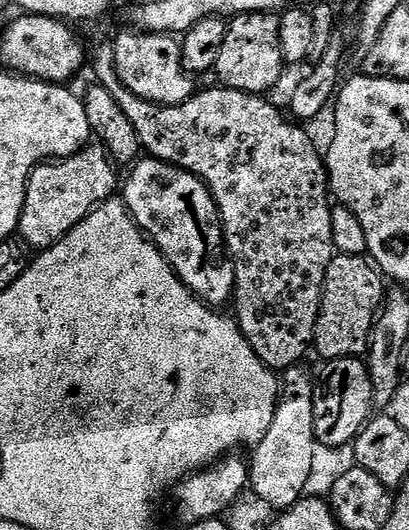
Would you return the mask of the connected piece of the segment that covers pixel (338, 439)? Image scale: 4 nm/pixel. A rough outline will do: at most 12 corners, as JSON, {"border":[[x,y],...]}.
{"border":[[366,360],[326,362],[313,431],[320,446],[350,446],[373,416]]}

